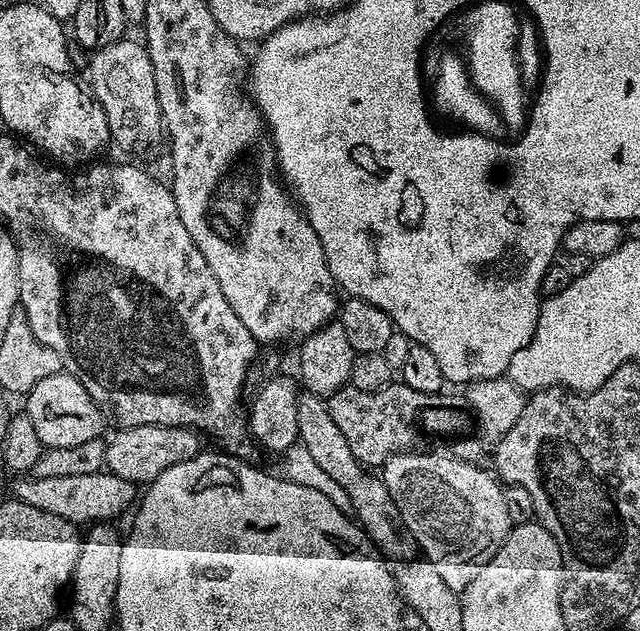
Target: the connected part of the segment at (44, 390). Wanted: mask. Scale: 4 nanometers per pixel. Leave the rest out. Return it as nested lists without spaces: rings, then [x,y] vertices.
[[[64,370],[53,373],[53,377],[45,377],[43,380],[37,381],[37,385],[33,385],[33,389],[26,392],[25,399],[27,399],[25,414],[33,423],[33,430],[43,442],[44,448],[85,445],[85,441],[93,441],[104,434],[102,432],[103,423],[105,424],[103,412],[99,410],[93,397],[89,397],[85,385],[81,385],[81,381],[77,381],[77,377],[67,374]]]

